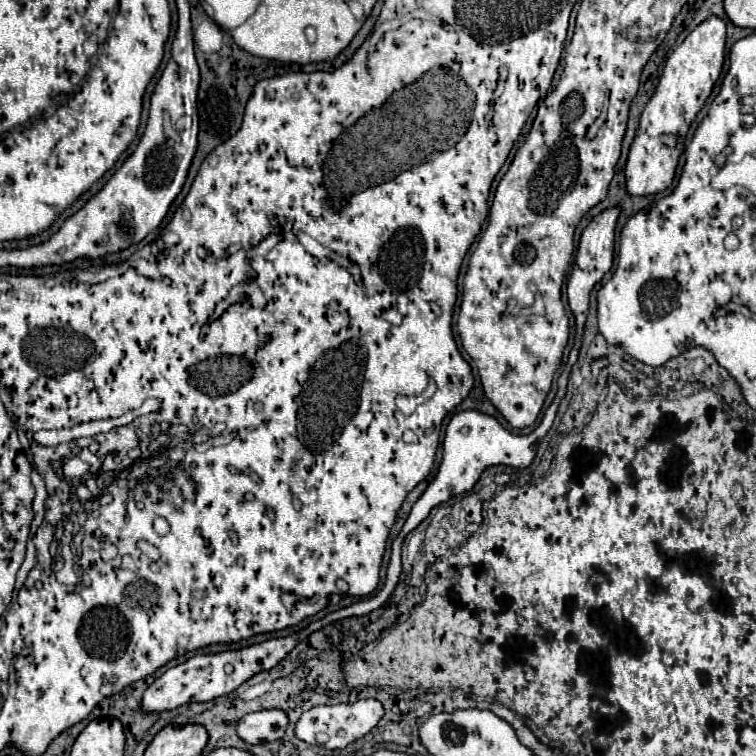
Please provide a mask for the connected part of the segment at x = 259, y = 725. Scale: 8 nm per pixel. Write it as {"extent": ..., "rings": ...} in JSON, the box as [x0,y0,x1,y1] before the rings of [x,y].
{"extent":[238,709,288,743],"rings":[[[262,709],[244,715],[238,721],[238,735],[246,743],[276,741],[284,735],[288,725],[288,715],[282,709]]]}

